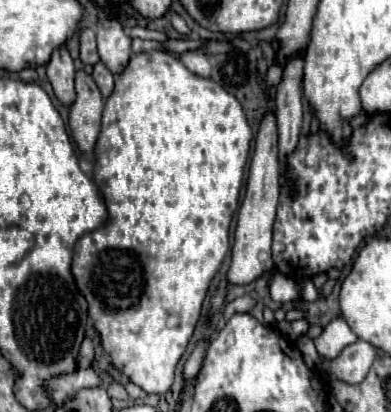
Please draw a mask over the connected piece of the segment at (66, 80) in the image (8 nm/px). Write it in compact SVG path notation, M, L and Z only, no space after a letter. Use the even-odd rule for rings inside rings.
M66 45L58 47L48 61L46 75L54 87L54 95L64 105L70 105L76 97L76 93L74 93L74 71L76 71L74 59L70 57Z

